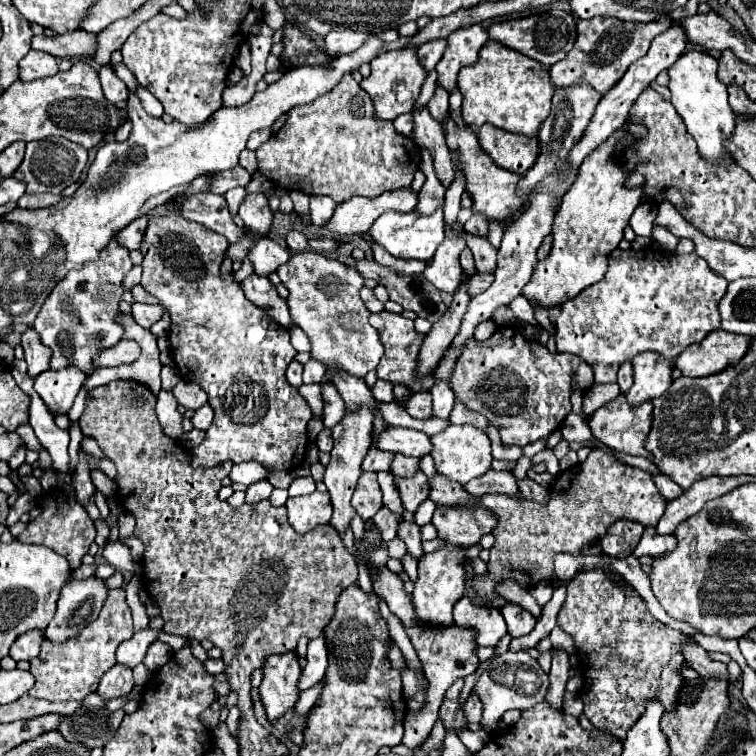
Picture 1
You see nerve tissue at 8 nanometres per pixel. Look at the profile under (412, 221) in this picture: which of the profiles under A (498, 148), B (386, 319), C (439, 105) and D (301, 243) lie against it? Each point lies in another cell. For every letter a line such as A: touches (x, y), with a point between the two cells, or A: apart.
A: apart
B: apart
C: apart
D: apart

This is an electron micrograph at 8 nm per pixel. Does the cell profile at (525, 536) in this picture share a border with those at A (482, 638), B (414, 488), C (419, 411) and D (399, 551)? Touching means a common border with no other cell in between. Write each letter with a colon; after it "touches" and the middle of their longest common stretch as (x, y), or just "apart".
A: touches (490, 608)
B: touches (430, 488)
C: apart
D: apart

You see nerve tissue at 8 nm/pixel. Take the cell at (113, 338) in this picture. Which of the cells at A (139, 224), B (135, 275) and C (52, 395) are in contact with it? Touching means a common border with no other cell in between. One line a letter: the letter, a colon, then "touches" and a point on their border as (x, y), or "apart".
A: touches (120, 244)
B: touches (125, 276)
C: touches (72, 366)

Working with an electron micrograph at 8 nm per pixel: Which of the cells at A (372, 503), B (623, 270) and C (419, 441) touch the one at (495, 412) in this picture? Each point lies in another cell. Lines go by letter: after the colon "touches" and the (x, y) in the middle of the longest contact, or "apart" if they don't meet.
A: apart
B: touches (581, 359)
C: apart

